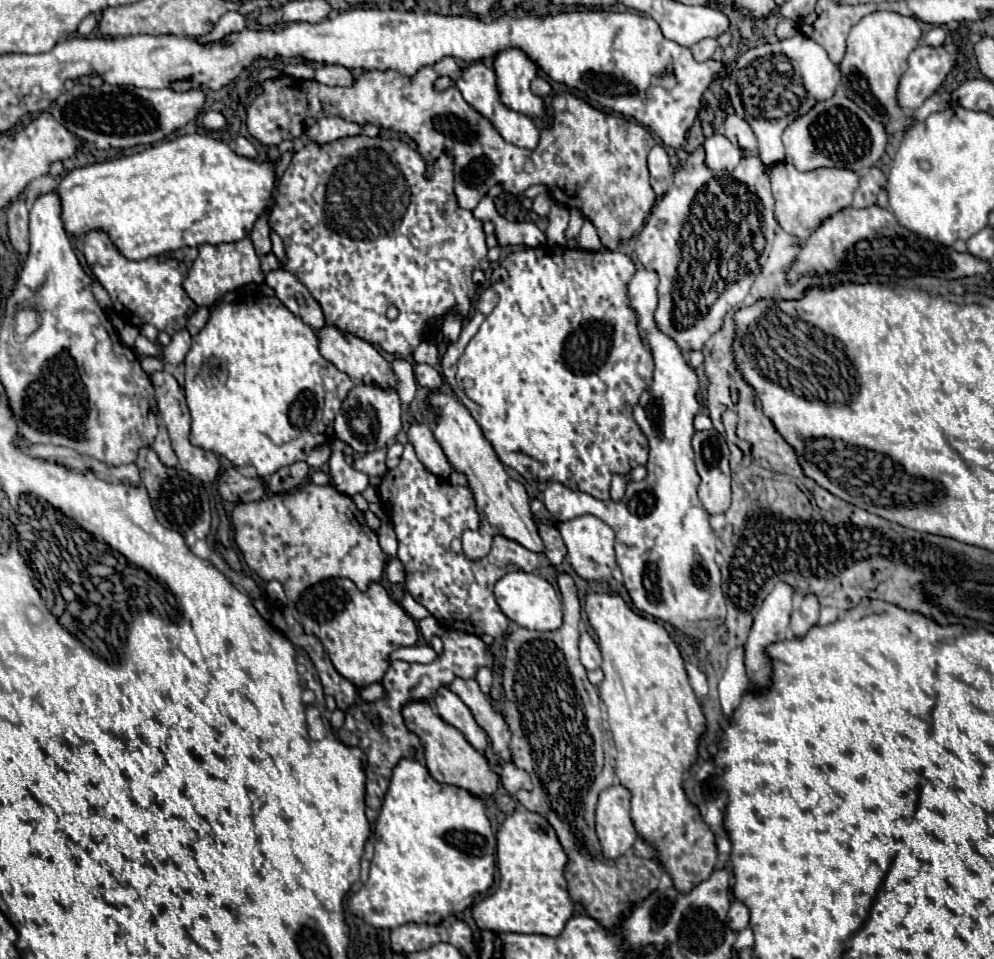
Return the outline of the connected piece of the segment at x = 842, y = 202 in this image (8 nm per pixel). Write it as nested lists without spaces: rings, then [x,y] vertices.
[[[779,162],[771,168],[771,186],[775,196],[775,218],[779,226],[805,240],[809,238],[827,218],[851,206],[855,186],[859,184],[859,174],[845,168],[817,168],[811,172],[799,172],[787,162]]]

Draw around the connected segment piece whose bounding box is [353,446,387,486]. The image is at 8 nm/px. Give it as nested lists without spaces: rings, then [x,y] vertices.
[[[387,446],[385,448],[377,448],[377,450],[365,454],[363,458],[355,460],[353,462],[353,468],[365,472],[369,476],[371,484],[377,486],[379,484],[379,478],[387,472],[387,468],[385,468],[385,454],[387,454]]]

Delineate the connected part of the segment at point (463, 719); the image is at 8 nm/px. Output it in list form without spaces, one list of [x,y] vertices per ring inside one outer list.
[[[443,686],[435,696],[435,710],[447,724],[457,728],[477,752],[485,752],[487,734],[479,728],[471,710],[461,702],[457,694],[453,694],[449,688]]]

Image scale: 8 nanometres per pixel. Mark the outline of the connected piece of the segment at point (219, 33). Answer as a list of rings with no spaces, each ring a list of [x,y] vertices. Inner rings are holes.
[[[227,12],[223,14],[223,18],[219,20],[219,26],[215,26],[215,30],[211,30],[207,36],[201,38],[201,42],[207,42],[207,40],[221,40],[225,34],[229,32],[237,32],[237,30],[243,30],[247,26],[249,18],[239,14],[239,12]]]

